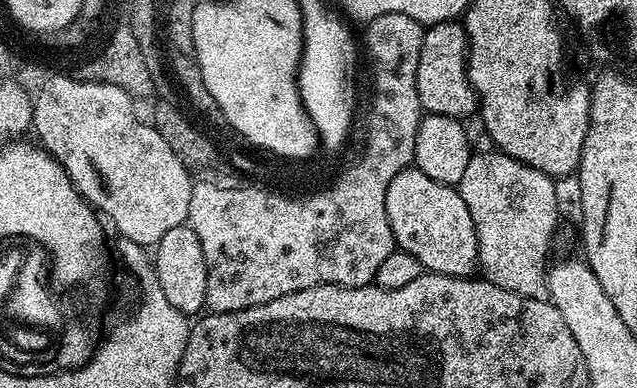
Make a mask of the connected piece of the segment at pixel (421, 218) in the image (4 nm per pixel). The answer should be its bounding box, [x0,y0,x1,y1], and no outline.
[387,168,478,278]

